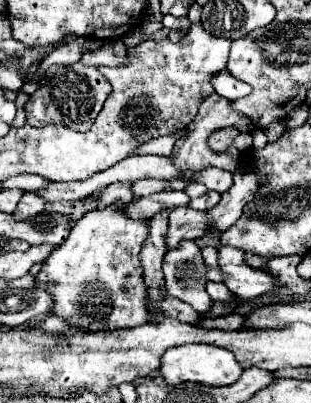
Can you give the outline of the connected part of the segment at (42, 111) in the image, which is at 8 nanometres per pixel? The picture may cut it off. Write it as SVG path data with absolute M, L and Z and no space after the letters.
M79 61L73 65L51 65L45 71L39 89L25 103L25 119L27 123L31 123L31 127L45 127L47 123L57 123L67 125L73 131L85 133L103 109L103 103L109 93L111 83L103 79L97 67L89 67Z

